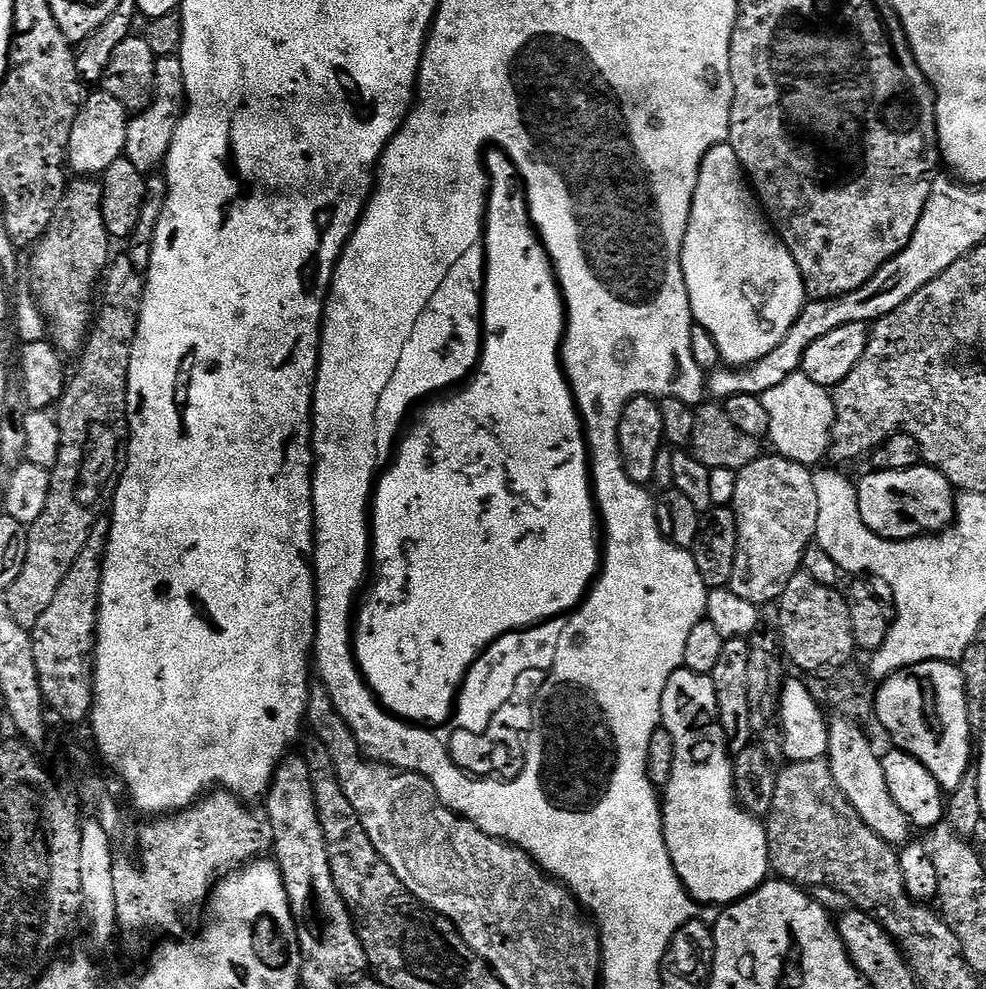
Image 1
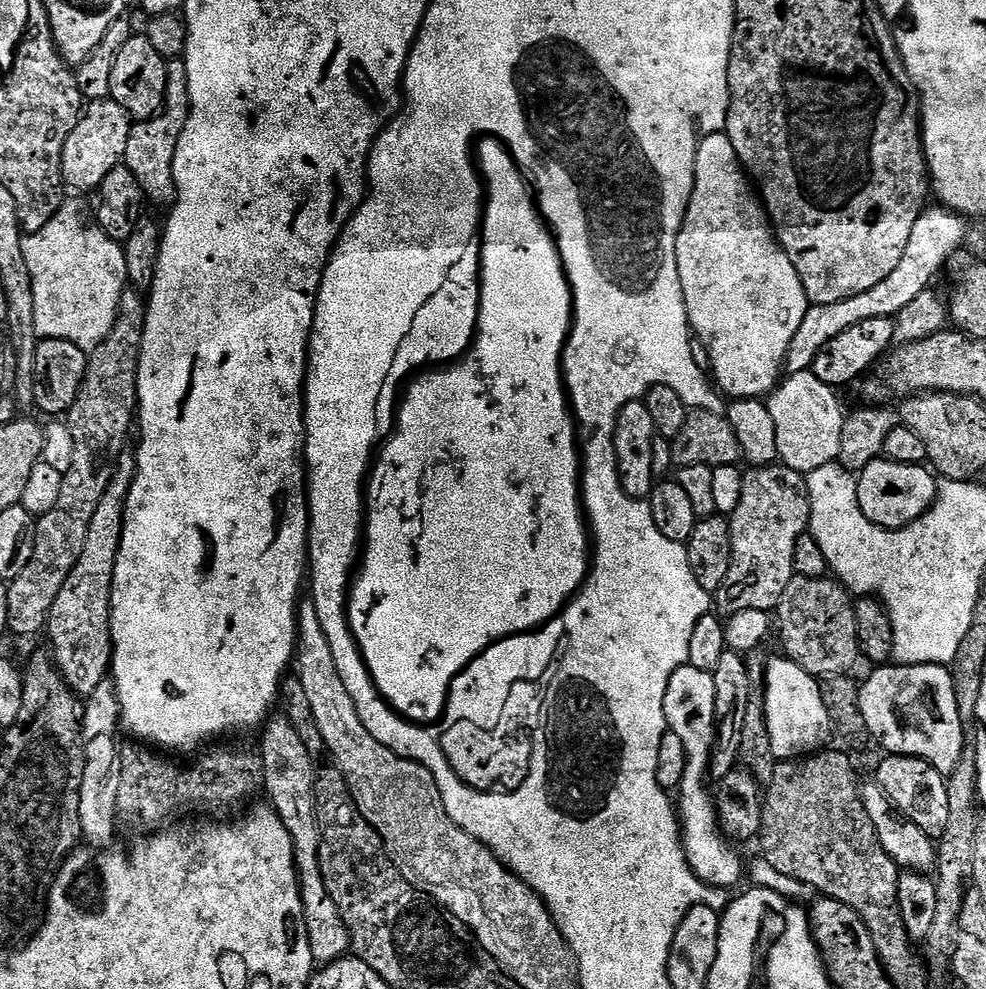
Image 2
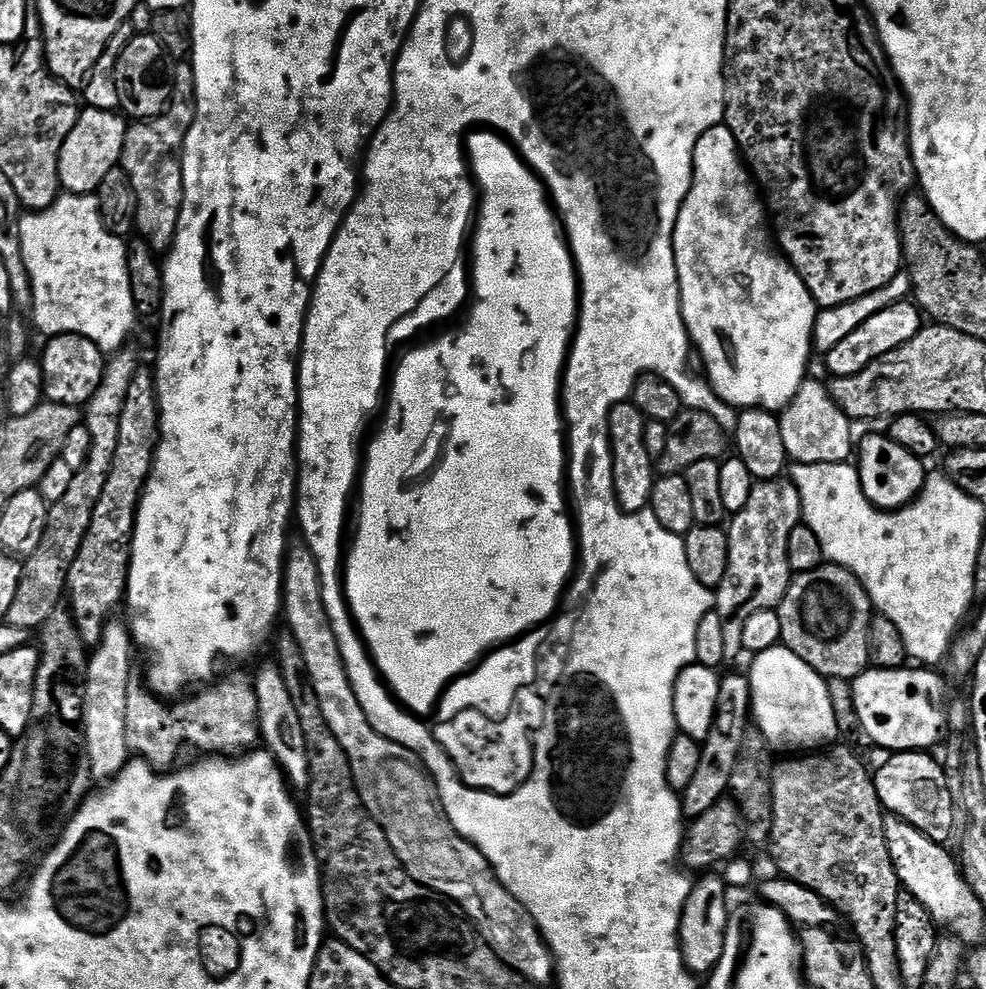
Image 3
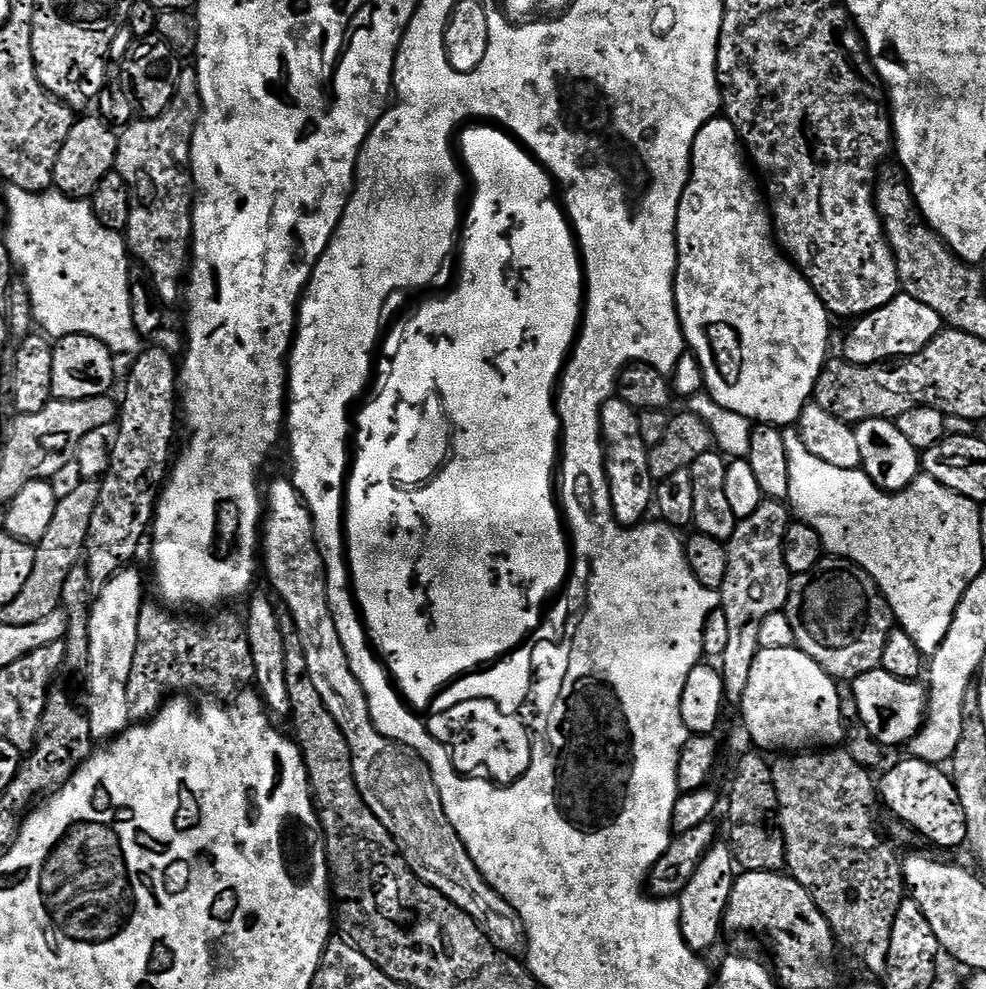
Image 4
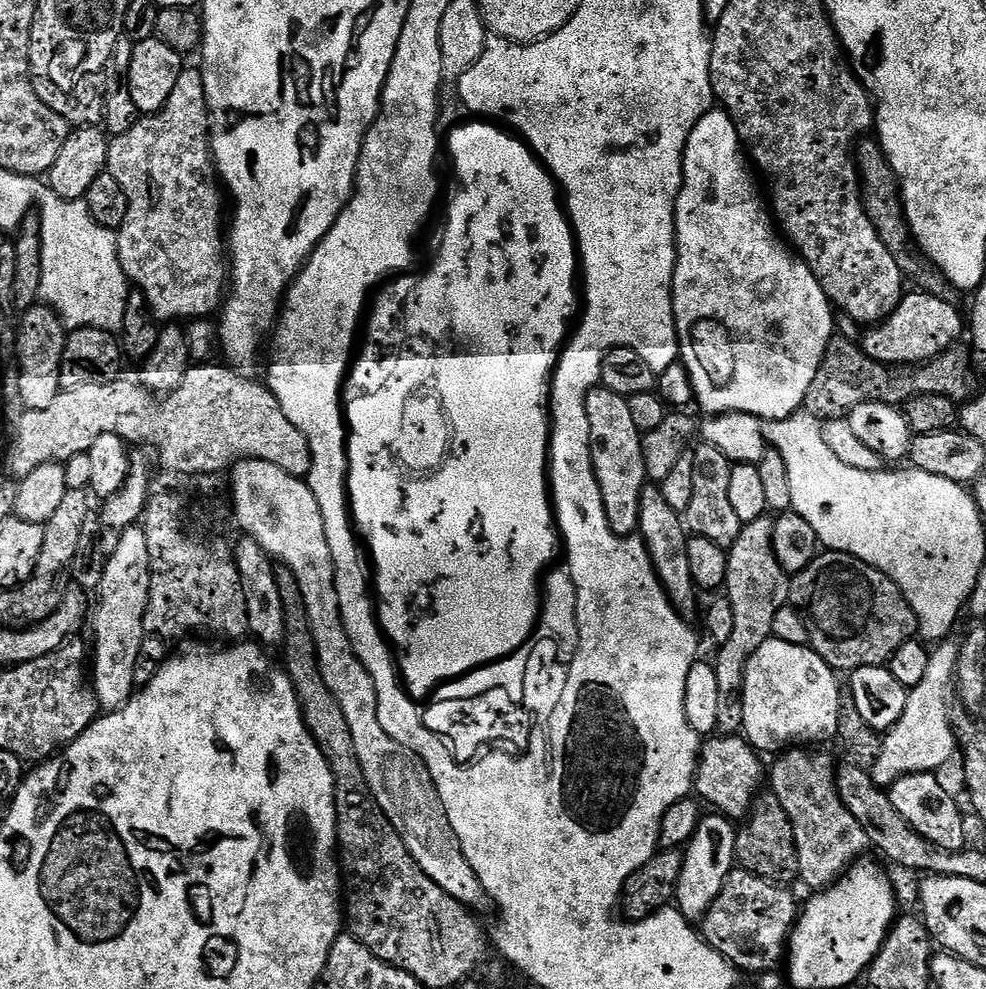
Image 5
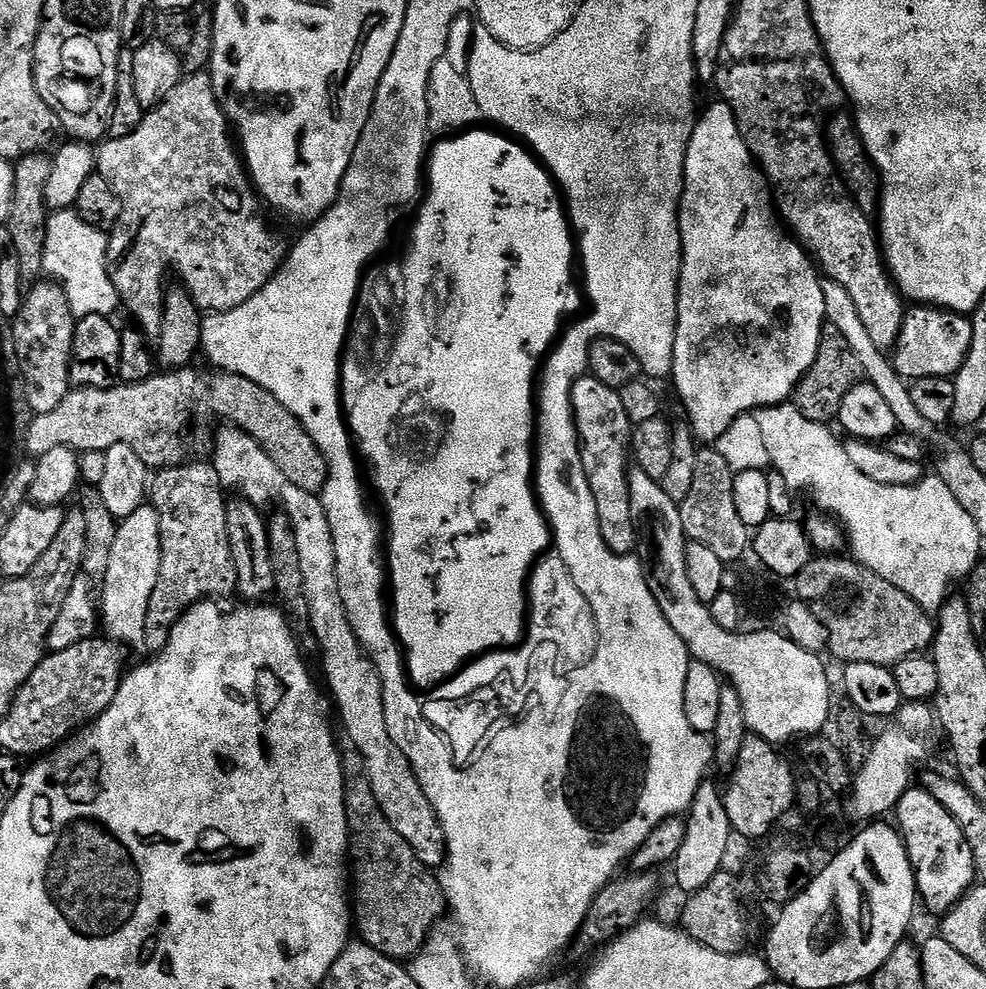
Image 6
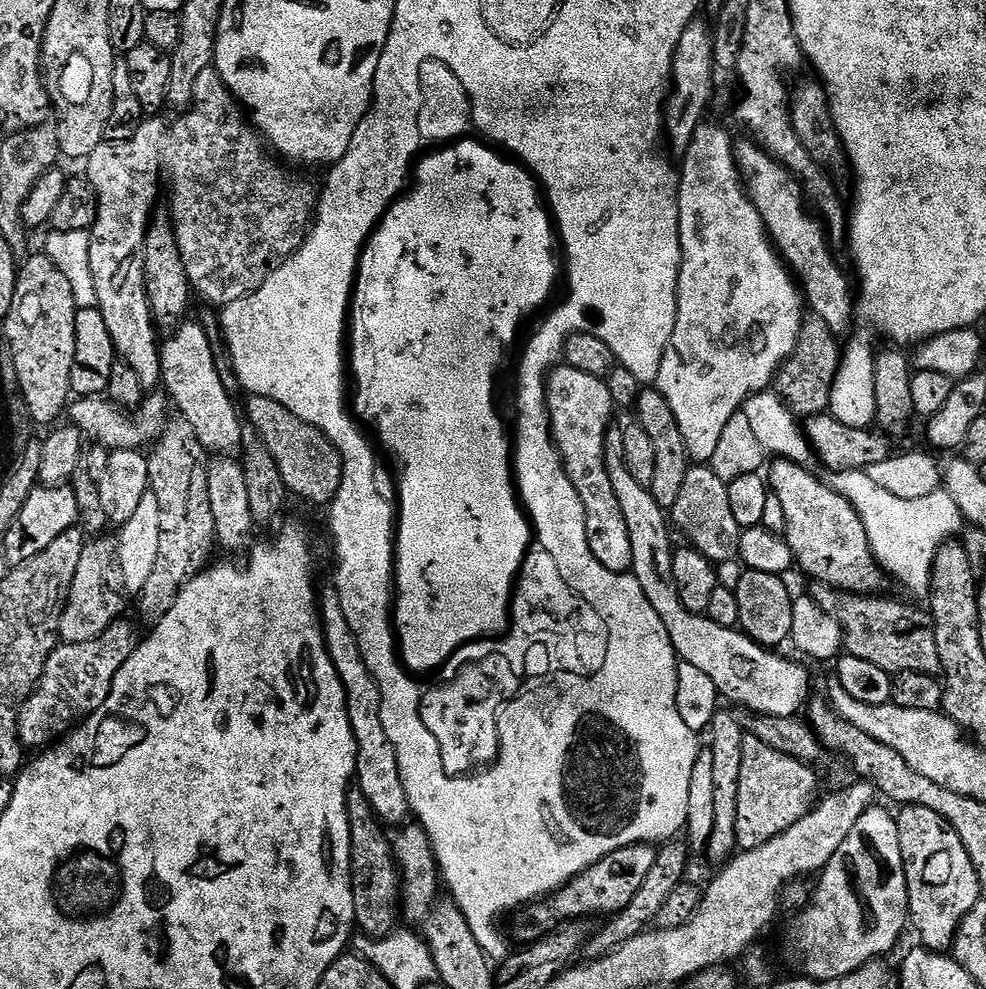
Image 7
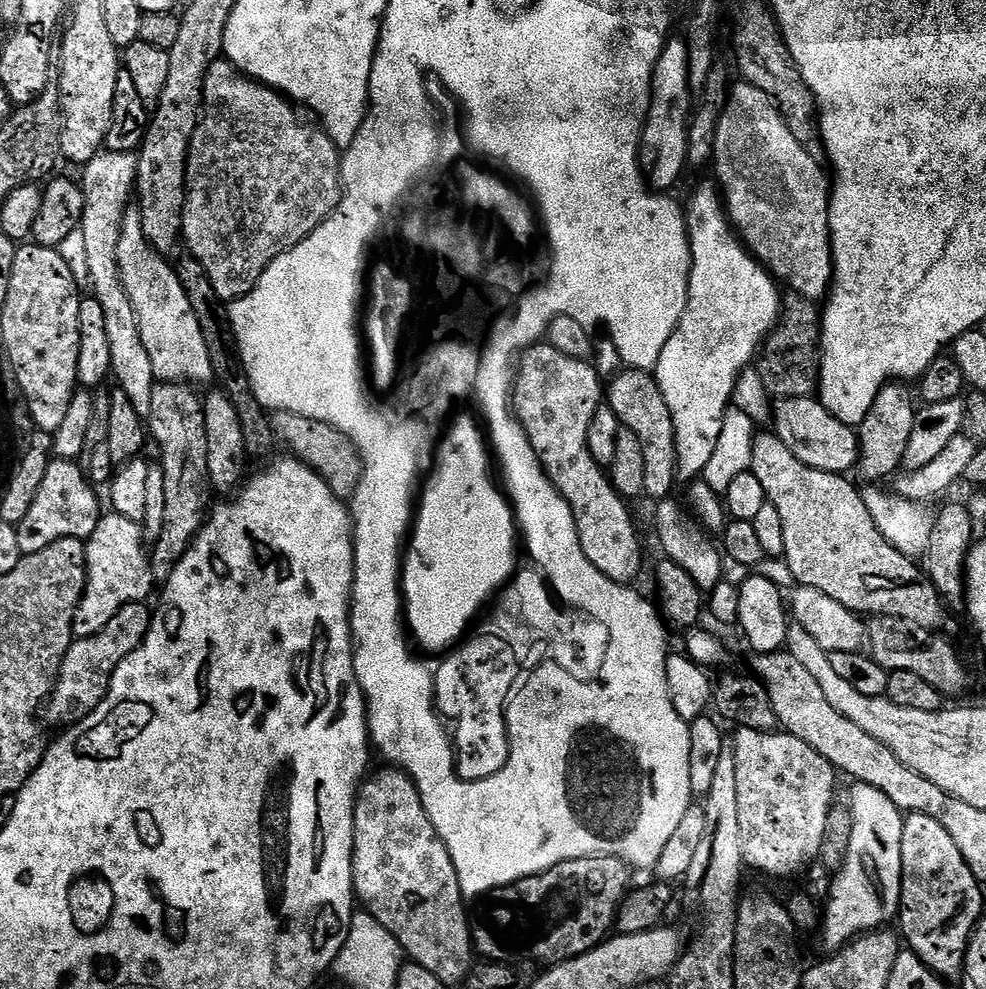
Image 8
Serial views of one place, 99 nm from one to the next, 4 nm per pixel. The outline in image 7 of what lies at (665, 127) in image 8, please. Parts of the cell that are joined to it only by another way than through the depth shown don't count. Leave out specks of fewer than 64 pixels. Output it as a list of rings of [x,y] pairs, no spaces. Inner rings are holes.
[[[691,19],[684,27],[684,30],[675,46],[675,56],[672,62],[672,78],[670,97],[665,111],[664,124],[666,134],[678,151],[682,154],[687,151],[689,142],[696,129],[703,121],[702,114],[708,110],[713,96],[712,86],[712,38],[708,28],[700,20]]]

